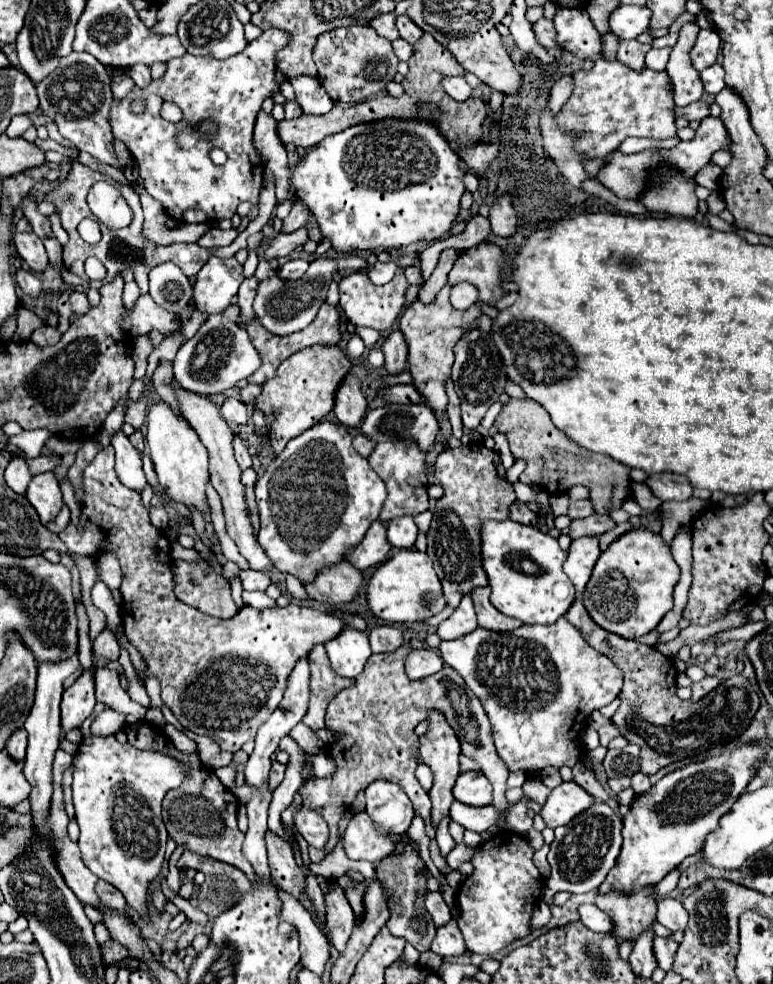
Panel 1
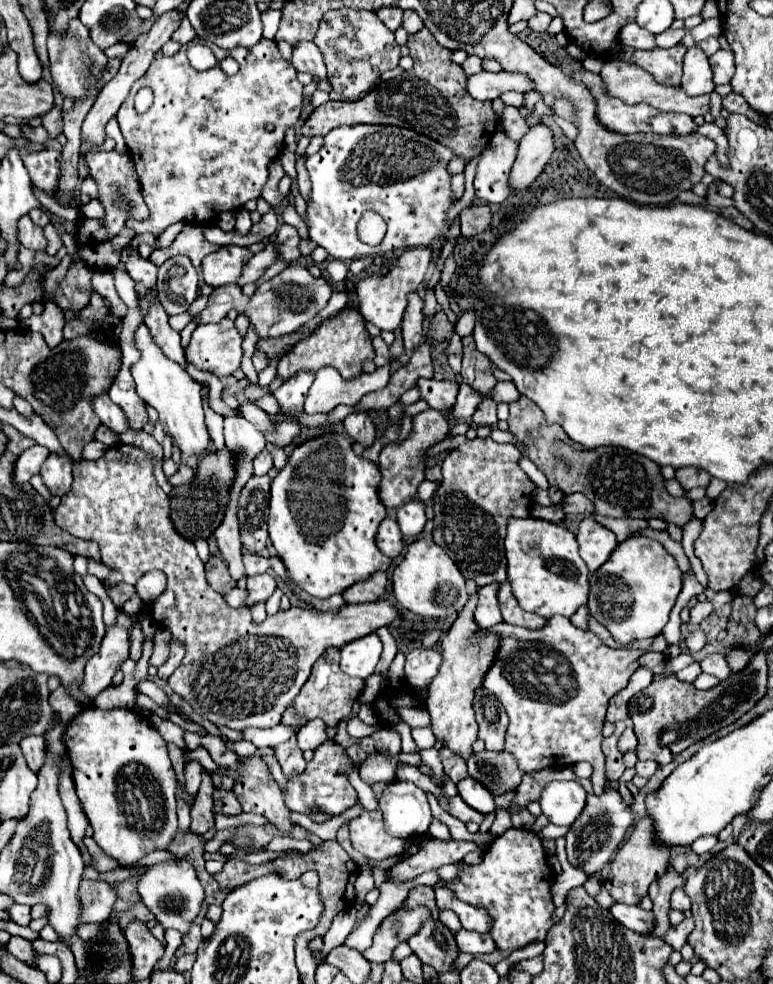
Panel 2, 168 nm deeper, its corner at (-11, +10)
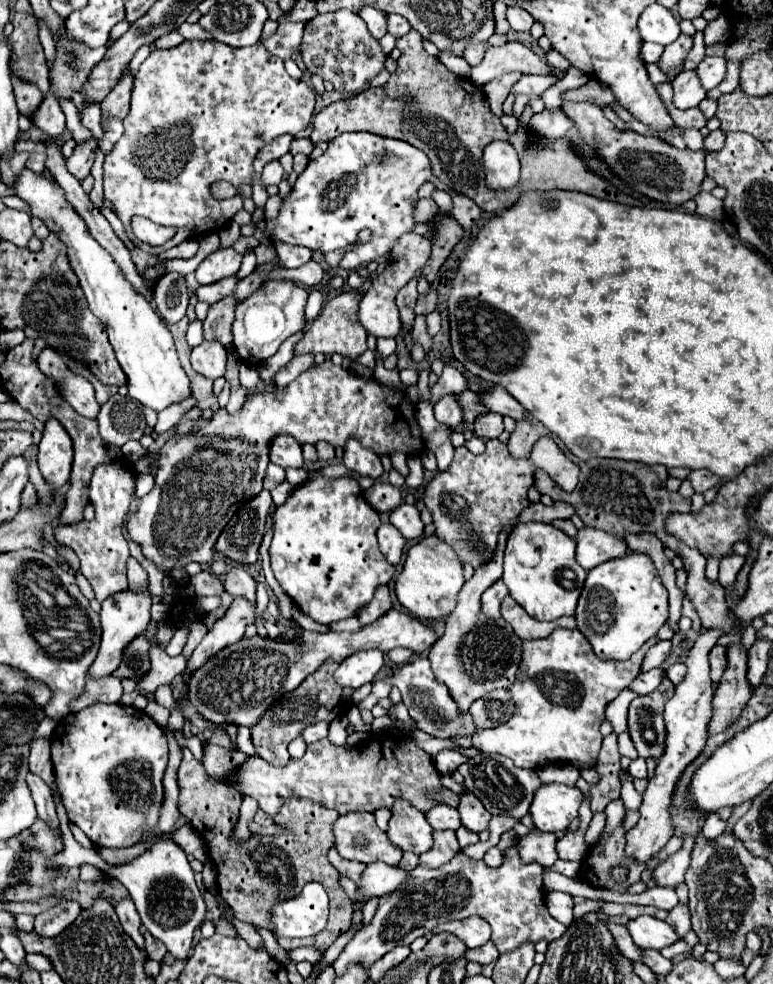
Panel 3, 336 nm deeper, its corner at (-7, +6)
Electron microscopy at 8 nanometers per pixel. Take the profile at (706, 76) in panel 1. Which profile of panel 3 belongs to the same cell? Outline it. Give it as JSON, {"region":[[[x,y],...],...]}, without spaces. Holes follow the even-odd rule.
{"region":[[[708,56],[698,64],[696,72],[700,74],[700,80],[702,80],[704,88],[710,90],[710,88],[718,86],[724,80],[724,76],[726,76],[726,58],[724,56]]]}

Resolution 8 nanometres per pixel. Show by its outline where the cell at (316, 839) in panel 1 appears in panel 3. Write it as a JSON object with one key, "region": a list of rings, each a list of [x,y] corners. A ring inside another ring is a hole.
{"region":[[[380,732],[376,738],[370,738],[366,744],[358,746],[360,750],[344,750],[330,744],[326,738],[310,744],[302,760],[290,760],[288,766],[278,768],[264,762],[258,756],[252,756],[240,774],[228,782],[242,796],[252,796],[260,802],[260,808],[274,816],[282,804],[292,798],[310,798],[326,808],[332,808],[340,814],[348,812],[374,812],[376,808],[392,808],[396,798],[404,798],[412,802],[412,806],[428,812],[434,804],[450,804],[458,806],[458,794],[440,786],[438,770],[434,768],[428,754],[420,754],[420,750],[412,750],[412,746],[404,746],[402,738],[392,732]],[[424,790],[440,790],[440,796],[434,800],[424,796]]]}

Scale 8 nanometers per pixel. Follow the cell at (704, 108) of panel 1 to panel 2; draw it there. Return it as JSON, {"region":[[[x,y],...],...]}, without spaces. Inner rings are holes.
{"region":[[[610,60],[610,62],[606,62],[604,68],[600,70],[600,76],[604,80],[604,90],[610,96],[620,98],[622,102],[628,102],[628,104],[648,102],[656,110],[662,110],[662,112],[684,112],[684,114],[688,114],[692,118],[704,116],[710,110],[710,106],[708,106],[710,96],[694,96],[694,98],[690,98],[688,94],[684,94],[682,88],[664,86],[664,84],[656,82],[646,70],[640,70],[640,66],[632,66],[628,62],[624,62],[624,60]]]}

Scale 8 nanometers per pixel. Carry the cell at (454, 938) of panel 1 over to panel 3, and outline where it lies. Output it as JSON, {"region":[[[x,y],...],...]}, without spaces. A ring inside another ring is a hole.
{"region":[[[492,942],[480,946],[480,948],[468,948],[466,950],[466,960],[474,960],[478,964],[490,964],[498,958],[498,950],[496,946],[492,946]]]}

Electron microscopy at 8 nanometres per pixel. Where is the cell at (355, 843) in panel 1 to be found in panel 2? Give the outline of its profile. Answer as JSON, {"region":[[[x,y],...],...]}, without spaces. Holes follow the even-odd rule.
{"region":[[[364,810],[360,816],[348,822],[348,830],[352,846],[370,860],[386,860],[396,854],[402,854],[406,848],[406,840],[392,838],[384,830],[380,810]]]}

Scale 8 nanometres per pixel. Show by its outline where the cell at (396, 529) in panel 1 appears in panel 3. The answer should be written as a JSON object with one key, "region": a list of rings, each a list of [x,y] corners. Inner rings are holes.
{"region":[[[400,504],[396,510],[390,512],[390,522],[400,530],[400,534],[406,540],[416,540],[424,532],[424,524],[420,520],[420,512],[416,506],[410,504]]]}

